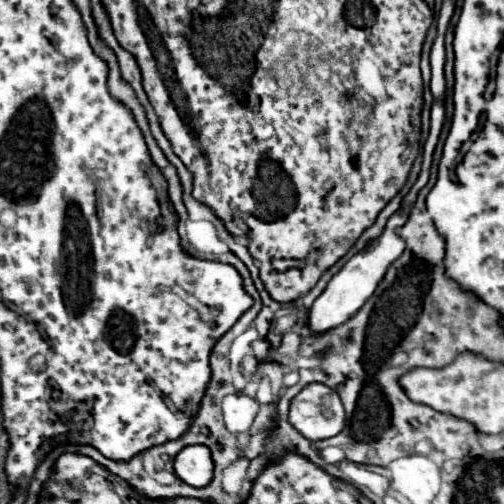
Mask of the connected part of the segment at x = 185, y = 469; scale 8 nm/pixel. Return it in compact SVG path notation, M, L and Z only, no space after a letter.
M202 444L186 446L184 450L178 452L174 458L174 472L176 476L190 484L192 488L204 488L210 484L214 476L214 462L210 456L210 450Z

